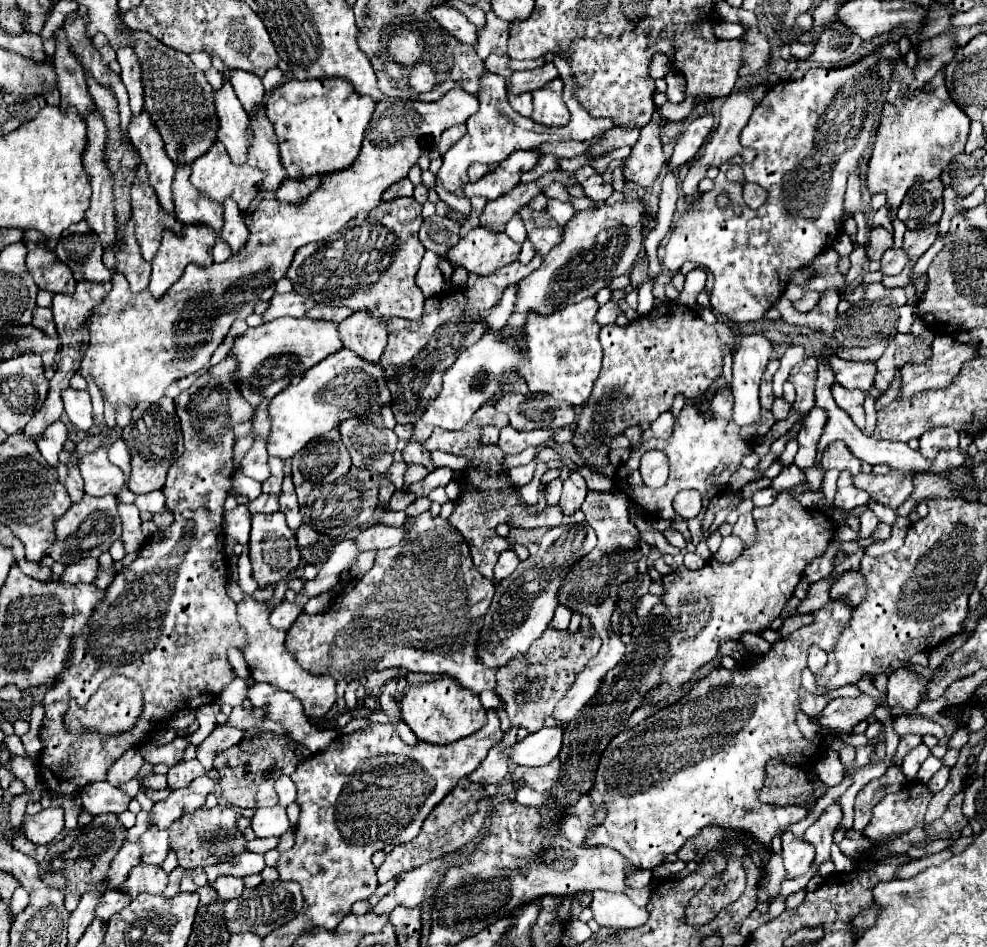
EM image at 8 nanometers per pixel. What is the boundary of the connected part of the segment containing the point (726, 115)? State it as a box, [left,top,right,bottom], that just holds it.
[681,92,755,196]

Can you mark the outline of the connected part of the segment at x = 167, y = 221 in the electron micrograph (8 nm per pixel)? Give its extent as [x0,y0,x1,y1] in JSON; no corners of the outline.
[129,164,177,262]

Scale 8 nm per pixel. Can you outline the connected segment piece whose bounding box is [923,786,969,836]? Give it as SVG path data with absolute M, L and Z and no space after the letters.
M965 786L959 794L955 794L947 806L947 812L933 824L927 824L923 826L925 828L925 834L927 836L937 836L937 834L943 834L943 832L949 832L949 834L955 834L955 832L961 832L969 820L963 816L961 812L961 804L963 804L963 794L965 794Z

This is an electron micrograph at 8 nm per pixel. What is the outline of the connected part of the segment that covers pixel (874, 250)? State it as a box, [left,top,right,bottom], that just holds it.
[867,226,893,260]

